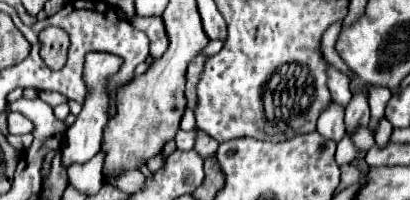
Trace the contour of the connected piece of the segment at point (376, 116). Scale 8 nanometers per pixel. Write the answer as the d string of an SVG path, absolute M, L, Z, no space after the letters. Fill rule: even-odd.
M370 91L370 111L372 111L372 115L370 115L368 125L370 125L372 133L376 133L378 123L384 117L384 109L386 109L386 103L388 103L390 97L392 97L390 91Z

